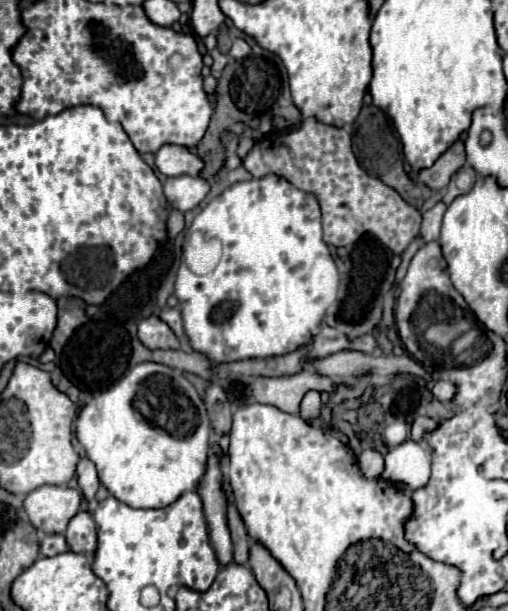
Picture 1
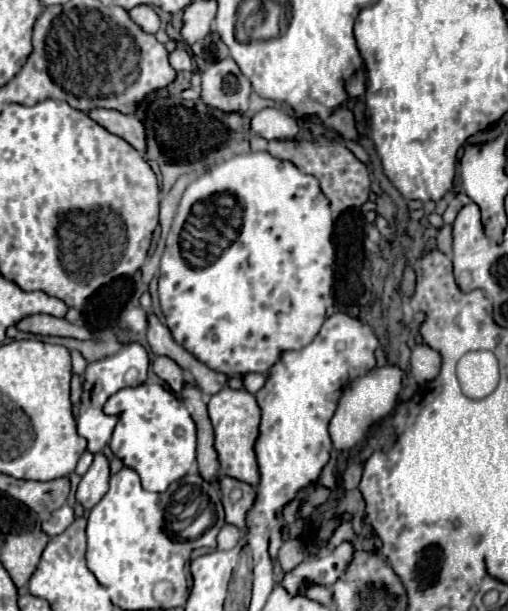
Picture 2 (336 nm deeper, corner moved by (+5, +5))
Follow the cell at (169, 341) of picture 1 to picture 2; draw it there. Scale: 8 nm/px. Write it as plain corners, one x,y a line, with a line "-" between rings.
155,357
155,361
153,361
151,367
153,367
155,375
161,381
165,381
175,395
179,395
183,391
187,375
185,375
185,371
173,359
169,359
169,357

